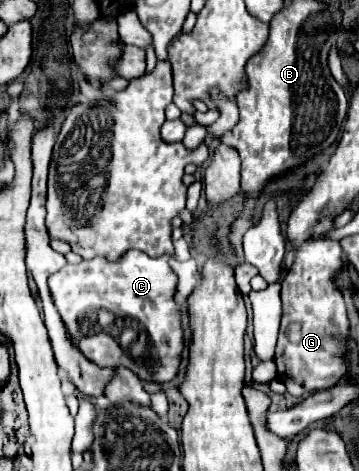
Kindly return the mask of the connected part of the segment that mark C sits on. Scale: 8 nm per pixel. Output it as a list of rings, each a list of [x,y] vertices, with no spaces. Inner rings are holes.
[[[130,249],[126,251],[118,261],[108,261],[104,257],[96,257],[92,261],[82,261],[78,265],[66,265],[60,271],[56,271],[54,275],[50,275],[48,279],[48,289],[52,295],[52,301],[56,305],[56,311],[62,319],[62,323],[68,329],[68,335],[72,337],[74,345],[78,347],[78,351],[90,359],[92,363],[100,365],[100,367],[128,367],[130,371],[134,371],[142,381],[150,381],[150,383],[168,383],[178,375],[180,363],[182,363],[182,351],[184,351],[184,333],[182,333],[182,317],[180,317],[180,307],[176,303],[176,283],[178,277],[172,271],[172,267],[168,265],[168,261],[174,259],[174,255],[162,255],[162,257],[148,257],[142,251]],[[98,309],[106,309],[110,313],[114,313],[116,317],[142,317],[140,325],[146,331],[146,351],[140,355],[132,355],[128,351],[124,351],[120,347],[120,343],[110,337],[110,335],[84,335],[82,333],[82,319],[88,313],[94,313]]]

